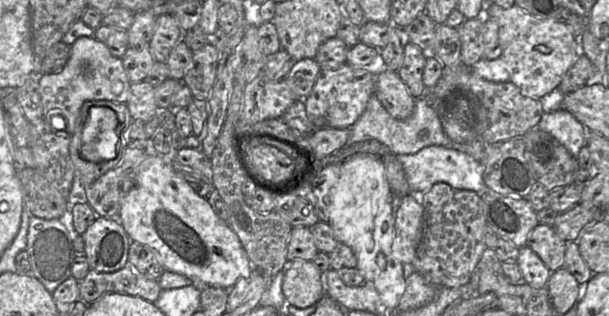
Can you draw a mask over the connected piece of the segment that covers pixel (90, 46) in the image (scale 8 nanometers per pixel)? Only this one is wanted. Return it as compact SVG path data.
M80 37L78 38L71 46L70 46L70 57L63 68L62 71L56 74L41 74L38 76L38 86L39 86L39 94L42 102L42 108L43 108L43 118L48 118L49 120L49 127L51 128L50 125L50 120L53 115L60 115L64 118L65 121L65 131L72 135L76 128L77 128L77 119L80 115L80 110L84 102L86 101L93 101L93 100L106 100L106 101L112 101L115 103L127 103L128 98L129 98L129 93L130 93L130 85L131 82L129 81L125 69L122 64L122 59L114 57L108 50L108 48L101 42L97 41L94 37L88 38L88 37Z

